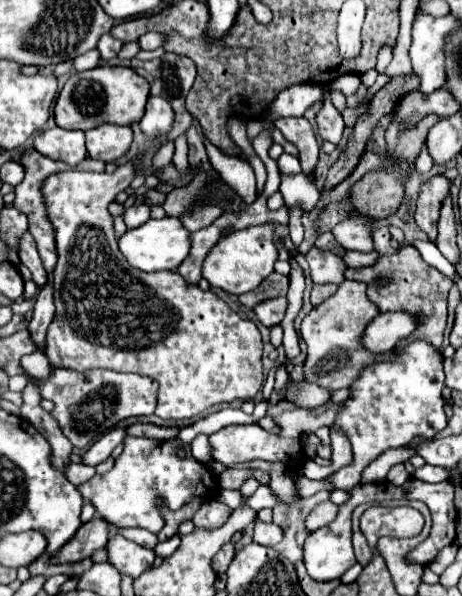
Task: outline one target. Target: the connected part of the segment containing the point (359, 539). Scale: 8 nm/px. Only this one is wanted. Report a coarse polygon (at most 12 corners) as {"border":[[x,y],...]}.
{"border":[[369,507],[353,511],[353,547],[361,565],[371,559],[367,539],[359,529],[359,517]]}

